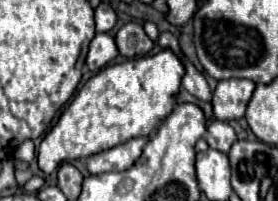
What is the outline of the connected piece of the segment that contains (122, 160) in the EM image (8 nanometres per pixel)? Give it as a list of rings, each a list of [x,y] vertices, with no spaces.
[[[133,138],[119,146],[113,146],[109,150],[103,150],[99,154],[93,154],[87,158],[87,170],[89,174],[103,174],[111,170],[127,170],[135,160],[139,158],[139,152],[143,150],[143,144],[149,138]]]

